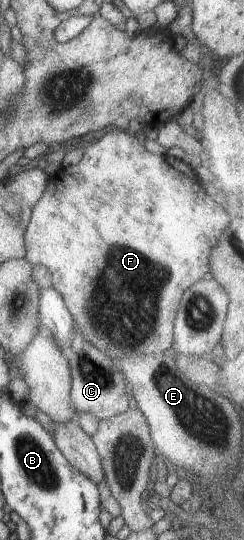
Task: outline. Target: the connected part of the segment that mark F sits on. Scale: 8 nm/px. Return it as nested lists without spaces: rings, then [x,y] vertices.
[[[109,128],[96,142],[92,142],[83,149],[84,154],[77,164],[62,166],[54,178],[47,178],[44,192],[32,206],[29,222],[24,232],[25,254],[23,259],[32,266],[42,265],[46,268],[51,276],[51,288],[60,294],[68,314],[72,316],[74,329],[78,328],[82,332],[82,338],[108,359],[118,360],[128,354],[168,353],[172,345],[172,324],[180,296],[192,282],[196,282],[198,278],[202,278],[208,272],[210,248],[216,244],[218,236],[228,226],[228,214],[220,206],[216,206],[204,194],[204,190],[200,190],[203,188],[202,181],[196,180],[197,172],[195,170],[190,172],[191,169],[186,168],[186,165],[176,158],[167,155],[156,156],[156,154],[147,152],[132,133]]]

